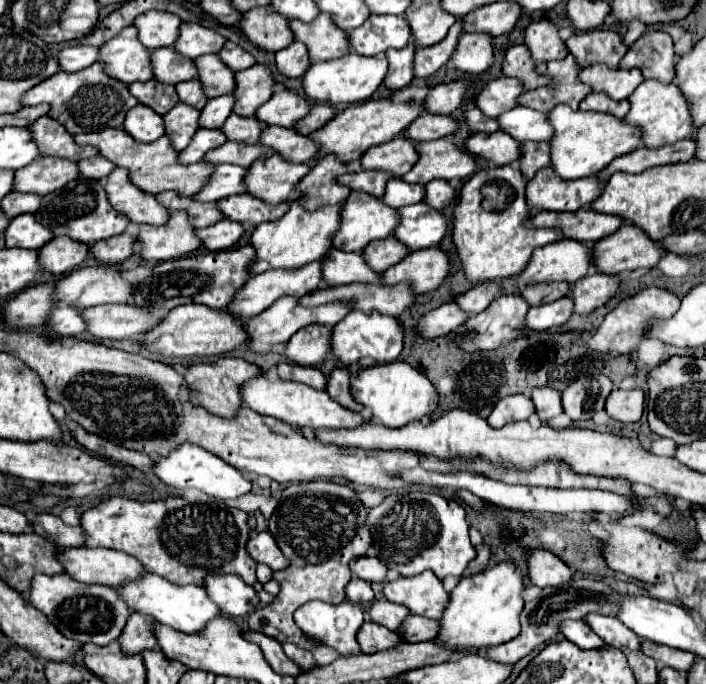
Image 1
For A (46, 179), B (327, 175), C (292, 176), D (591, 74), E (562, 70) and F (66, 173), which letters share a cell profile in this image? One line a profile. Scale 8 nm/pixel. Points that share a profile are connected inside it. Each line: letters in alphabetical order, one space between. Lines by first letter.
A F
B
C
D
E

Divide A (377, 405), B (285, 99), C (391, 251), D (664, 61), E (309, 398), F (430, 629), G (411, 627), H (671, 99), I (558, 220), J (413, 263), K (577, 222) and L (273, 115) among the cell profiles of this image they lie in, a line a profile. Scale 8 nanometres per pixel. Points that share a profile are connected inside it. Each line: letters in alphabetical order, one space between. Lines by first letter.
A
B L
C
D
E
F G
H
I K
J

